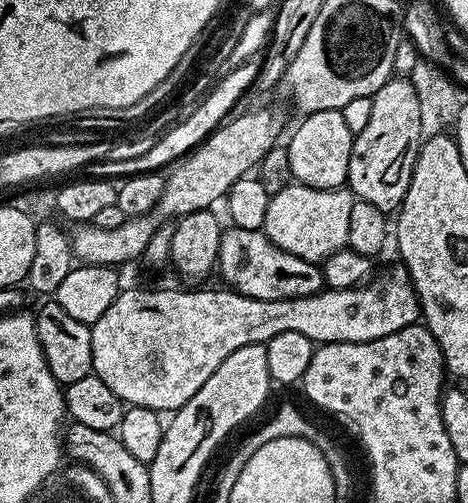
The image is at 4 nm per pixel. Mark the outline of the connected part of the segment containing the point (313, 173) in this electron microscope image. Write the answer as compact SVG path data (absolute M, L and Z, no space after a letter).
M338 108L308 112L295 128L291 141L285 144L289 154L291 175L310 188L342 188L349 174L349 154L353 133L345 126L345 118Z

